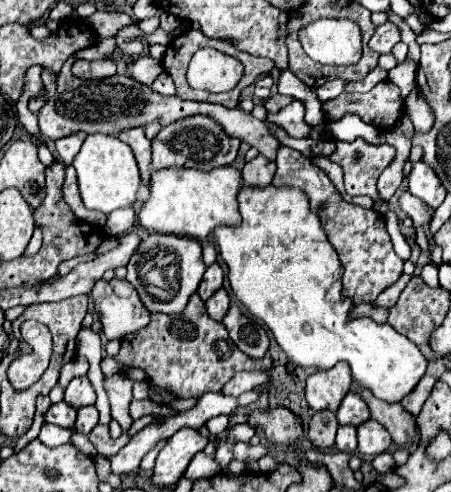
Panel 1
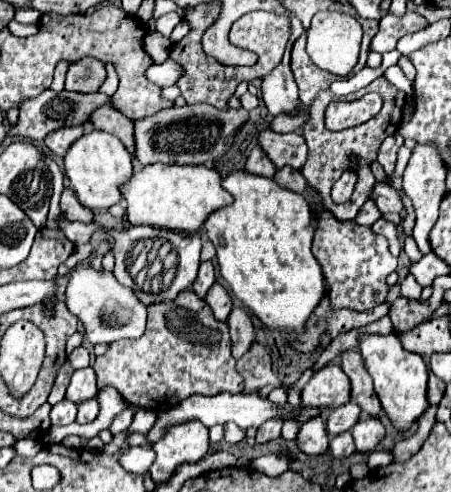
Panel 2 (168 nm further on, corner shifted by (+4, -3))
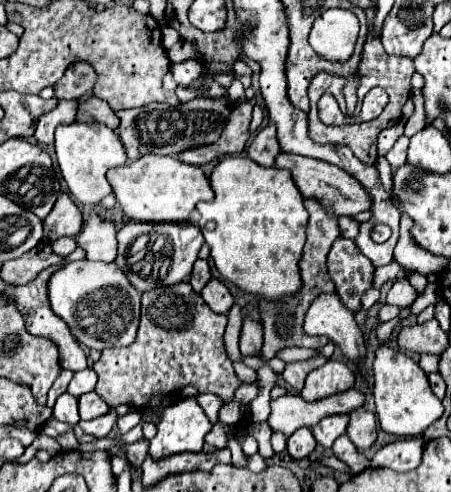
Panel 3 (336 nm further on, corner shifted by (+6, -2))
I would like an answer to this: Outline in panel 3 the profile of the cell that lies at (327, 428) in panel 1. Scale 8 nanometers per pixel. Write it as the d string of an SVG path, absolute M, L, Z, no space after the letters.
M300 428L288 438L286 450L294 460L300 460L300 458L306 458L314 448L316 448L316 440L314 440L310 428Z

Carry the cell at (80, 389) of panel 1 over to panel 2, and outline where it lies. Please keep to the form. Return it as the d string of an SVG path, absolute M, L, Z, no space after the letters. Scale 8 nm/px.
M92 367L74 371L66 391L66 399L72 403L82 403L82 401L94 399L96 393L98 393L98 387L96 387L96 375Z

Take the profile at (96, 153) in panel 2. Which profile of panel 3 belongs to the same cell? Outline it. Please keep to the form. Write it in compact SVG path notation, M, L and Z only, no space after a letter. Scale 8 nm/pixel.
M72 122L66 126L58 126L56 128L56 156L58 156L62 176L68 184L68 190L82 204L98 204L104 196L108 196L112 188L106 180L106 172L110 168L126 164L126 152L118 134L112 128L98 122L92 122L92 124Z

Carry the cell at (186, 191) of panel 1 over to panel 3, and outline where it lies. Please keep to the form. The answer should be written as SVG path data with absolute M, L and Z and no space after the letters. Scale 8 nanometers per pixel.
M142 156L136 162L108 170L108 182L124 214L140 222L186 222L200 200L212 200L214 192L198 166L180 162L176 156Z

